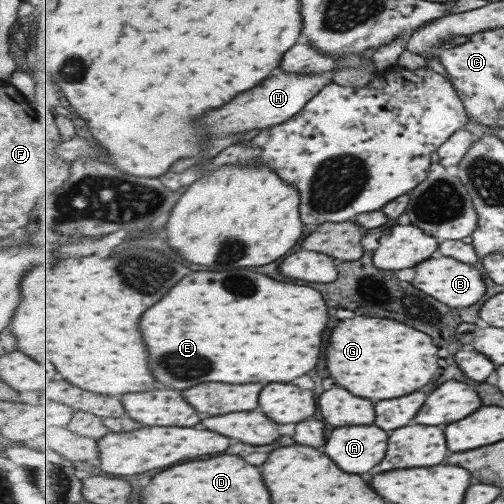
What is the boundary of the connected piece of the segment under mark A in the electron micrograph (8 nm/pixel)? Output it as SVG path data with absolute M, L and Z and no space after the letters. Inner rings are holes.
M379 426L337 428L327 440L325 452L351 474L363 474L381 464L387 454L389 434Z

